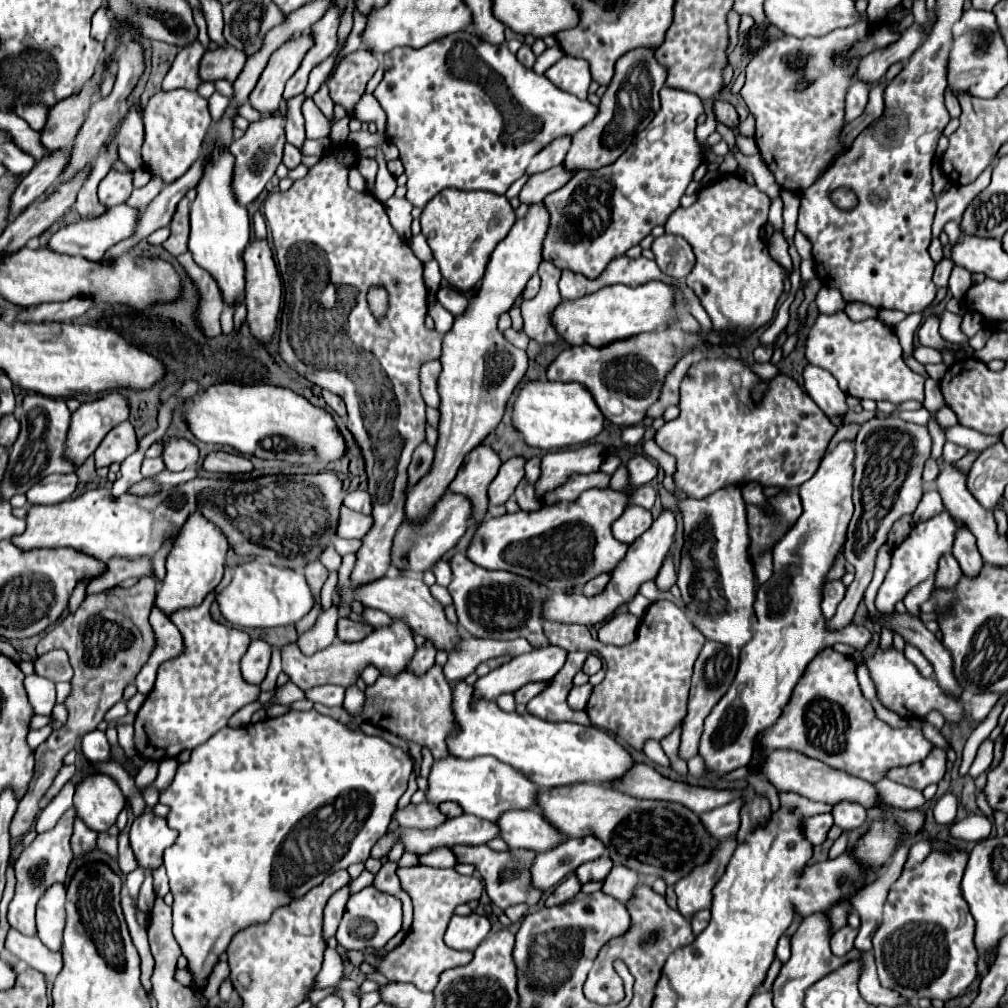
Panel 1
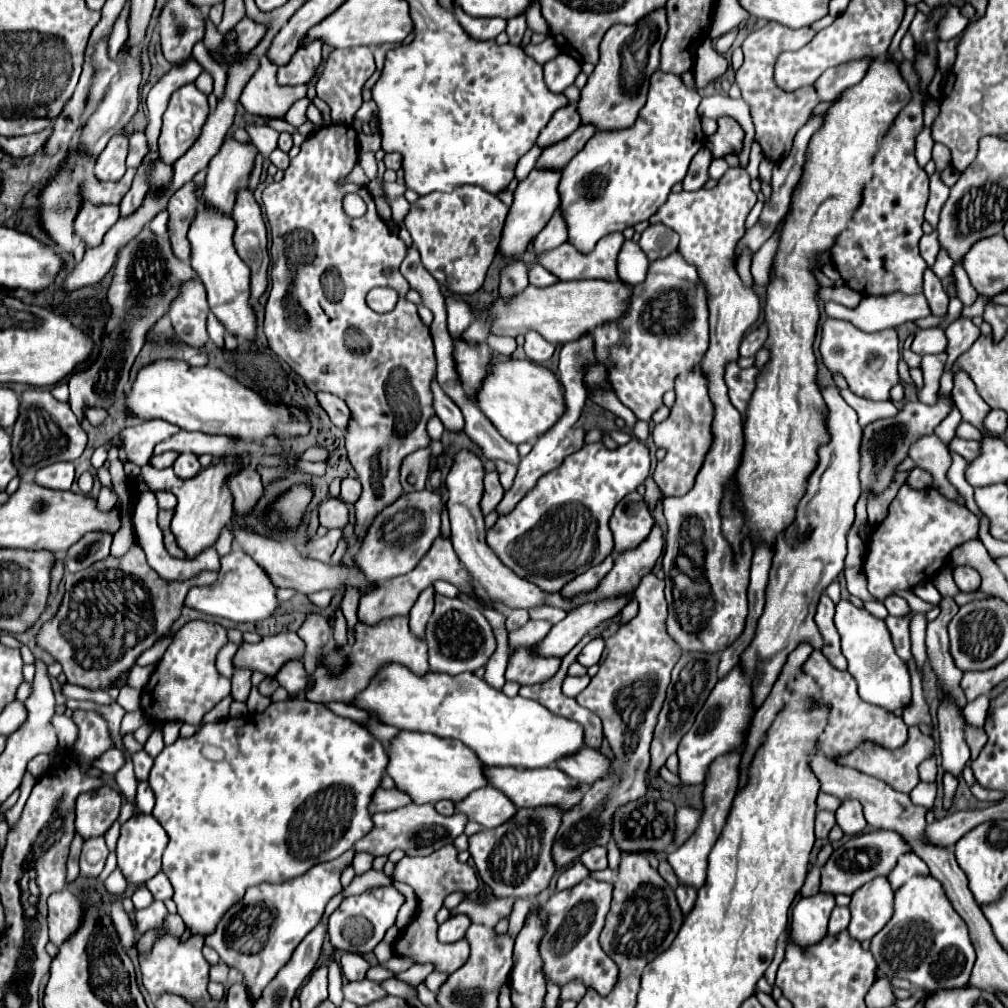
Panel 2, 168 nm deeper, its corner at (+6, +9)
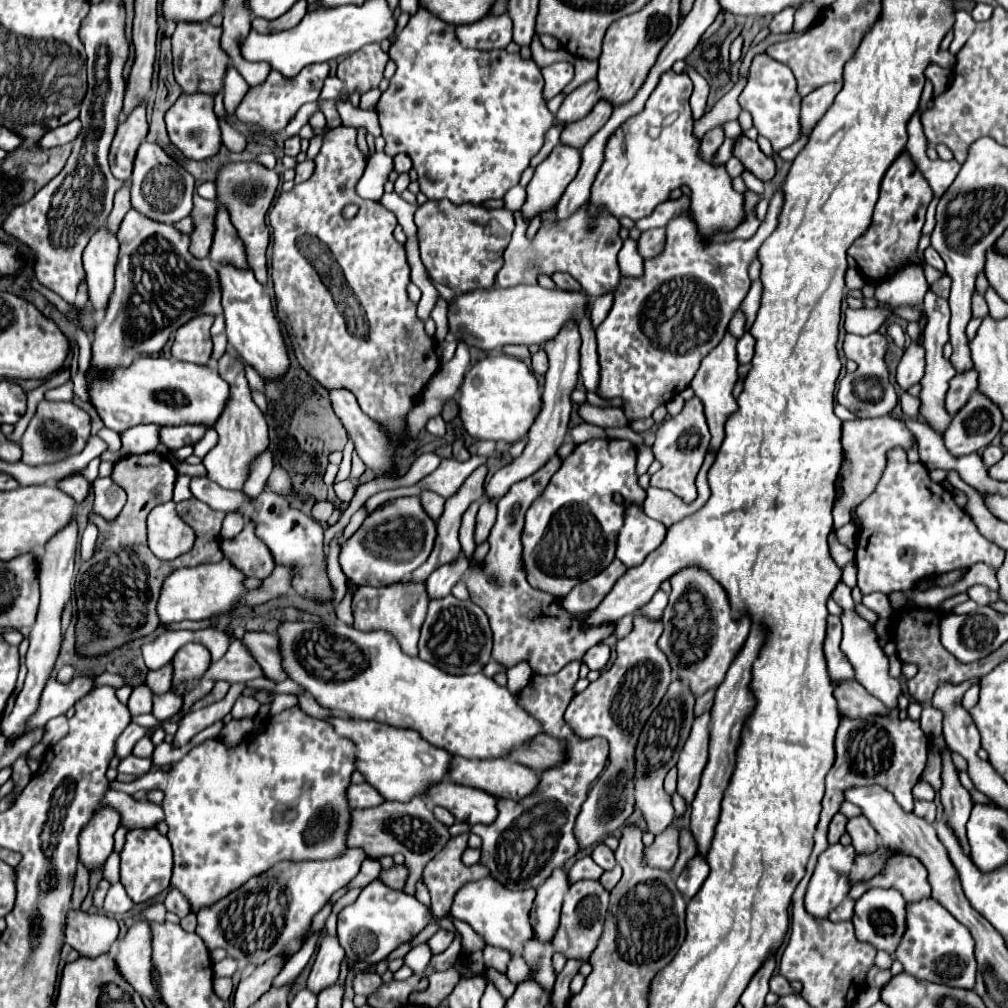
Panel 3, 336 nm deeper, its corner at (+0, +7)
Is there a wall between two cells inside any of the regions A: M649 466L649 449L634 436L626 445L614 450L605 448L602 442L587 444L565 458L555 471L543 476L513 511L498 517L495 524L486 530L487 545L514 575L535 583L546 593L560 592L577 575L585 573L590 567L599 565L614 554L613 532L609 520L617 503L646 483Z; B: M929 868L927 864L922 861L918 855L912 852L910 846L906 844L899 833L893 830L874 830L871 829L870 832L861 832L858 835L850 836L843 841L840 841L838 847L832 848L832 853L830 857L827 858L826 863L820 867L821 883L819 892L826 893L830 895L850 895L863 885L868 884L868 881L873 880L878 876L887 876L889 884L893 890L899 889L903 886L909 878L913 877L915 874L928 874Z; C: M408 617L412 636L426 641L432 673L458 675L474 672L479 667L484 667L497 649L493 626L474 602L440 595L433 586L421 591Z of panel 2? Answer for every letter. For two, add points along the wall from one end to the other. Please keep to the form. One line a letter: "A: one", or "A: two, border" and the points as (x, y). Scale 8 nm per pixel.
A: one
B: two, border (911, 851), (904, 852), (897, 859), (888, 876)
C: two, border (435, 591), (433, 594), (432, 615), (427, 621), (424, 640)

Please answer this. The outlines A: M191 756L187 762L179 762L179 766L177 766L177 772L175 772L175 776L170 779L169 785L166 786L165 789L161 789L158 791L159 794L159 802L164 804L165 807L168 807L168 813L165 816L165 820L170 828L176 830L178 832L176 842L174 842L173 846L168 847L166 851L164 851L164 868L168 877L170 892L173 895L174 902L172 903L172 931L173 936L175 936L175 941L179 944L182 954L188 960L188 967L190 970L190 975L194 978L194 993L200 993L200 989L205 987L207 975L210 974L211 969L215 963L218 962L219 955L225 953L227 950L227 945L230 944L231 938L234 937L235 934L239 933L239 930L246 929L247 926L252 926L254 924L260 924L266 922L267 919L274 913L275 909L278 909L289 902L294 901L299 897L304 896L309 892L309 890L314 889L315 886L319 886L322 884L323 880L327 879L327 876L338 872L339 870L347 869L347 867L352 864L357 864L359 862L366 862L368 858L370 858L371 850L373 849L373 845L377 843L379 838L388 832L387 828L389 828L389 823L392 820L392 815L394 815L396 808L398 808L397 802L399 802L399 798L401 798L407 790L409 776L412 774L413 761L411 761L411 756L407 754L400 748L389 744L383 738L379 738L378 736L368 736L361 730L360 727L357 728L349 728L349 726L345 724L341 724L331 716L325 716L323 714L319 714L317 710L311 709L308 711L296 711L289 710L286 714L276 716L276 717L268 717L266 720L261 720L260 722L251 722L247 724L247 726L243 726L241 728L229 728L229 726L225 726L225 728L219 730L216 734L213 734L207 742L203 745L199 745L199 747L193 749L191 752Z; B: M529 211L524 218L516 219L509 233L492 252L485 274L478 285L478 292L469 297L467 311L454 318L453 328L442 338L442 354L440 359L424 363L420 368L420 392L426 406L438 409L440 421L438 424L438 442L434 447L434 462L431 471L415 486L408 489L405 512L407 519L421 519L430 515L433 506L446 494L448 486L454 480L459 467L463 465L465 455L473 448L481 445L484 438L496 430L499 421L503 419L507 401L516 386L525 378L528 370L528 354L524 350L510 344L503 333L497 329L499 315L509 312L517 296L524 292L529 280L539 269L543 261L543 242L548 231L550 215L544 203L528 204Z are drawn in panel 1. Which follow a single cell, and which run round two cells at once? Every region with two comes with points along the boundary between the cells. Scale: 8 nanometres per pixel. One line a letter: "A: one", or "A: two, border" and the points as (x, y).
A: one
B: two, border (440, 359), (441, 370), (437, 379), (438, 408)

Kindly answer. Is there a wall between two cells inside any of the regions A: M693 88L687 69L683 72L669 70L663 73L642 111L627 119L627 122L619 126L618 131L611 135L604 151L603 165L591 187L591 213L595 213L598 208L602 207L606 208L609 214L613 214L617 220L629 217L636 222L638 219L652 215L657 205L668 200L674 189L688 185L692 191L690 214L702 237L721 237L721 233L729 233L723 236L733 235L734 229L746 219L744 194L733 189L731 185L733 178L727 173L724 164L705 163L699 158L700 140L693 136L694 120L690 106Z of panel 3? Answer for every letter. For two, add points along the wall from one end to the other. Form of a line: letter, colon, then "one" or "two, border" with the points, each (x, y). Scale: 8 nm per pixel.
A: one

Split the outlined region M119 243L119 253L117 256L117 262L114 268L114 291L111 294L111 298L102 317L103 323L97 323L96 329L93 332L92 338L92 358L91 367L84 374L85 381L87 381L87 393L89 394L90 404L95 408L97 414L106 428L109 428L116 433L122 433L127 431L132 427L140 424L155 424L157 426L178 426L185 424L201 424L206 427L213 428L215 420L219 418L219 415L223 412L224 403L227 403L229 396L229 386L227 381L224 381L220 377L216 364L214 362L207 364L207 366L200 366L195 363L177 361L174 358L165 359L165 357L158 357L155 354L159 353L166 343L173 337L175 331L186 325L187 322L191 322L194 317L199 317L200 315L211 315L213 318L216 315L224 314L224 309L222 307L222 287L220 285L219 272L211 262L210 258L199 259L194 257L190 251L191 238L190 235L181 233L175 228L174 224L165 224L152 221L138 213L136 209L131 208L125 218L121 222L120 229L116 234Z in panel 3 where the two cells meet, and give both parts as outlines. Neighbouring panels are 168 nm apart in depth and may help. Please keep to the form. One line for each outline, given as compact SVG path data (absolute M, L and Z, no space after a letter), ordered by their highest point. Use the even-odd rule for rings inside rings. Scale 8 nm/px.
M131 208L125 218L121 222L120 229L116 234L119 243L119 253L117 256L117 262L114 268L114 291L111 294L111 298L106 309L106 312L103 313L102 317L103 323L97 323L96 329L93 332L92 338L92 358L91 358L91 367L95 369L104 369L106 373L109 373L110 370L115 369L115 367L127 367L130 366L130 363L139 359L139 357L145 354L155 355L165 347L166 343L173 337L175 331L186 325L187 322L191 322L191 319L194 317L199 317L200 315L211 315L213 318L216 315L224 314L224 309L222 307L222 287L220 285L219 272L214 266L214 263L211 262L210 258L199 259L194 257L190 251L191 238L190 235L181 233L178 229L175 228L174 224L165 224L152 221L138 213L136 209Z
M151 354L139 357L130 366L115 367L109 373L104 369L89 368L84 375L90 404L104 426L116 433L140 424L155 424L161 428L201 424L213 428L230 392L214 362L200 366Z

